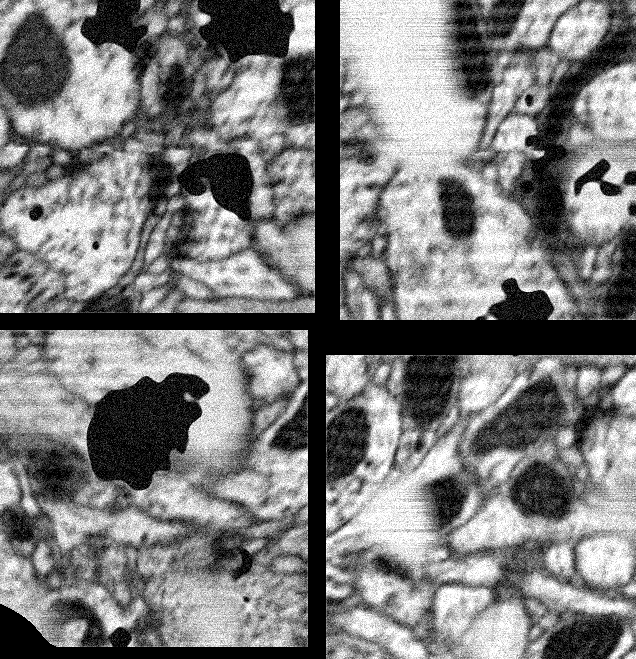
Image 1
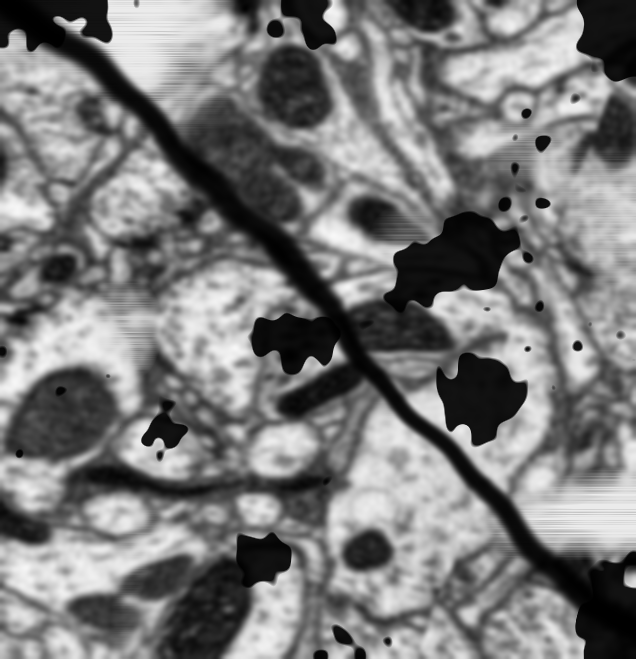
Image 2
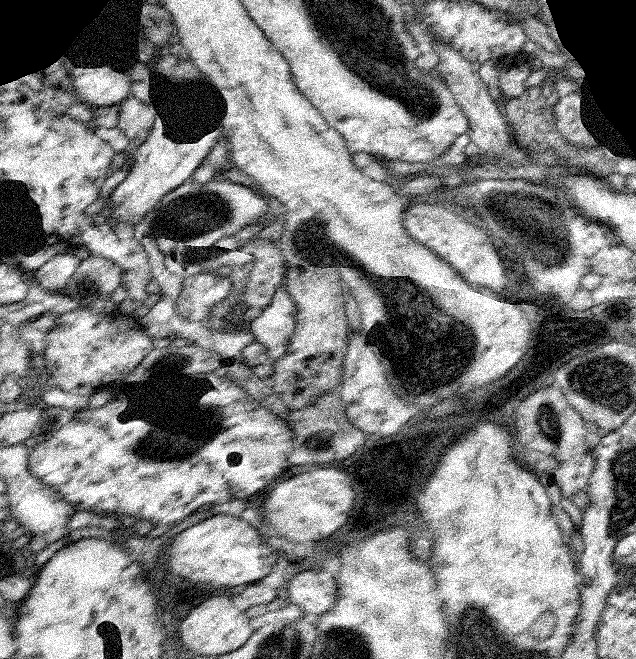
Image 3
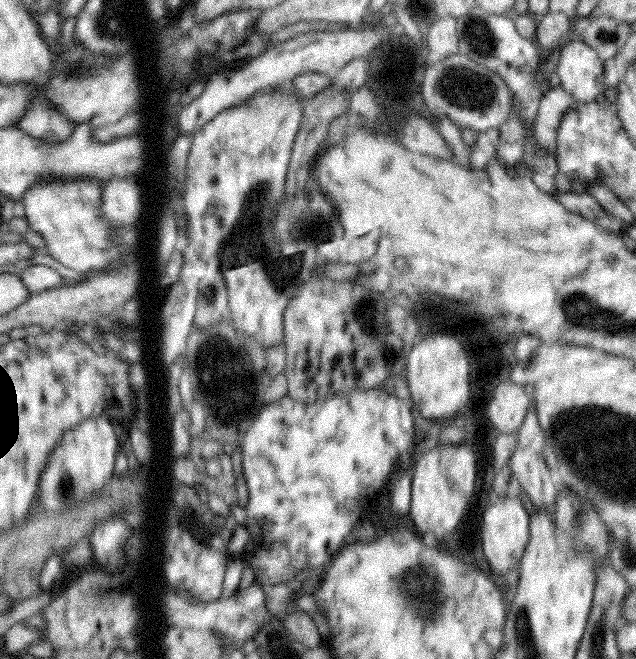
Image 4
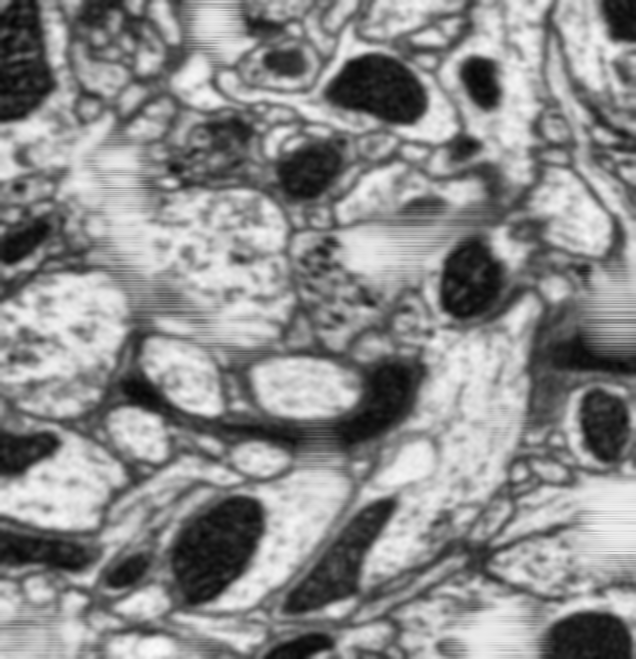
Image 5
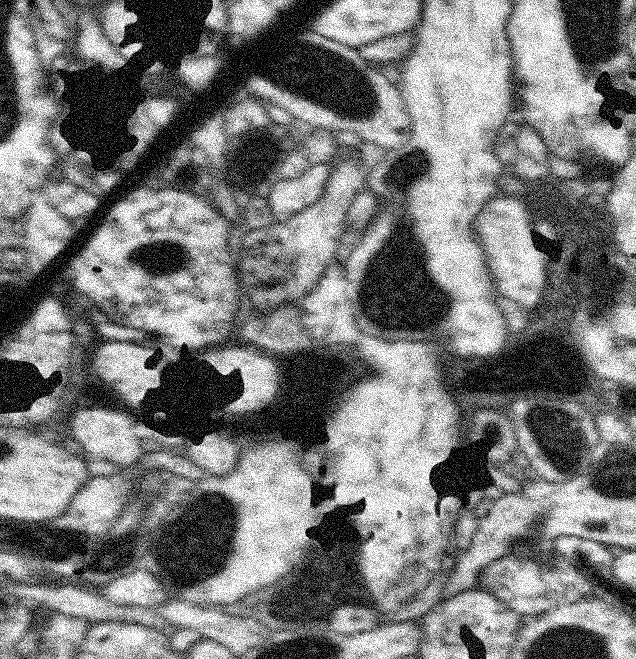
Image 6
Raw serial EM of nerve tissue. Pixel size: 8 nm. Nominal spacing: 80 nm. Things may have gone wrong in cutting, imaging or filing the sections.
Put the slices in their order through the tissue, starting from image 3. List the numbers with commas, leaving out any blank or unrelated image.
3, 6, 5, 4, 1, 2

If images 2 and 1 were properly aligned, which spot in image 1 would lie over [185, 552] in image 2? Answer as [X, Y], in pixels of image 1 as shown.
[506, 57]

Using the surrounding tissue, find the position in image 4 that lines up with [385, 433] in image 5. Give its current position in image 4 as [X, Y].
[486, 324]

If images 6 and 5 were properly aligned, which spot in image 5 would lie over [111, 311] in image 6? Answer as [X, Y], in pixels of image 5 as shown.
[159, 298]

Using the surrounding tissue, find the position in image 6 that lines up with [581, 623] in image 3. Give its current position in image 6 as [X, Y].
[422, 603]

